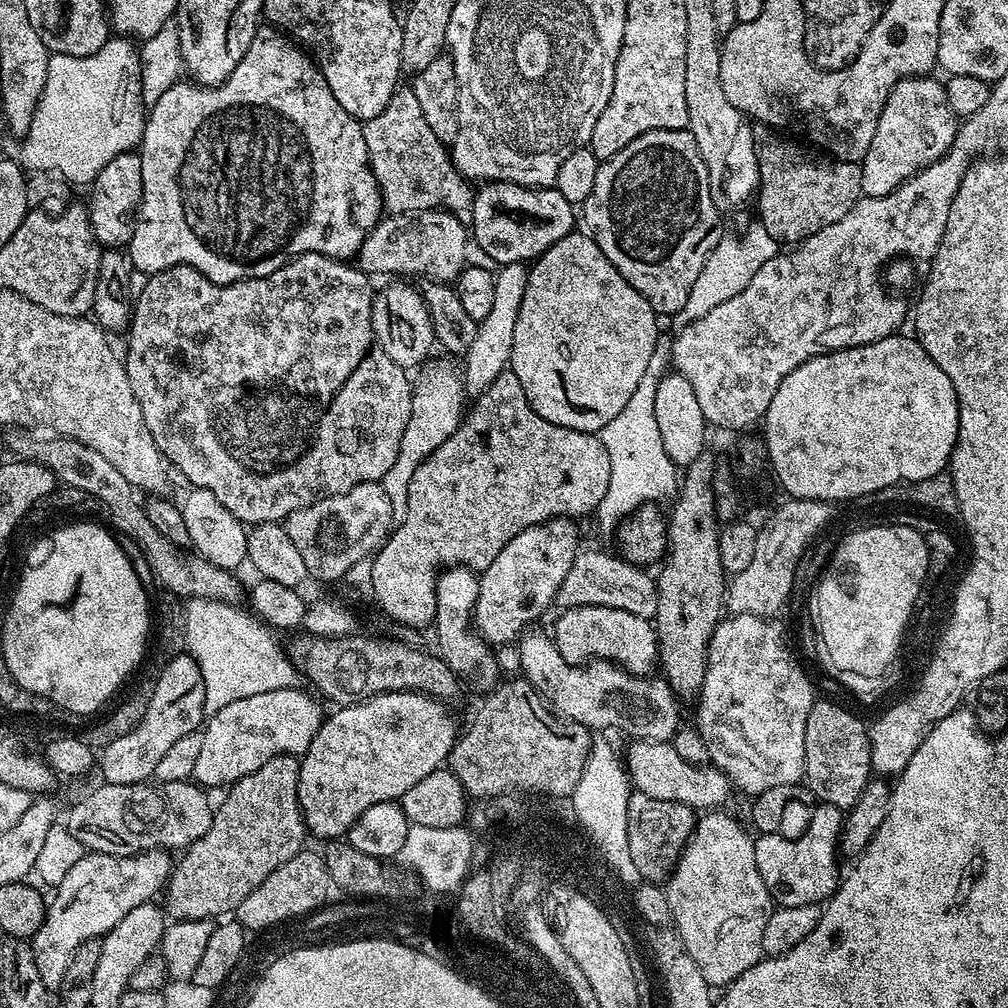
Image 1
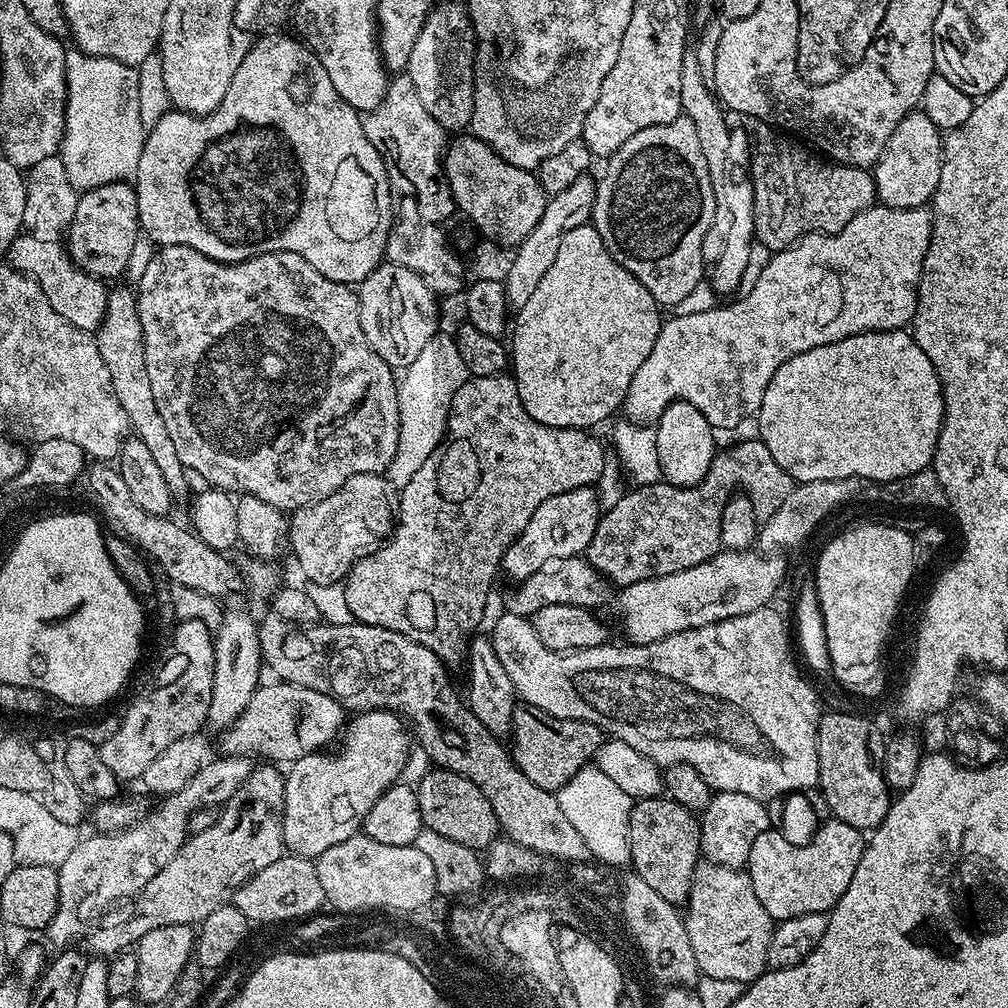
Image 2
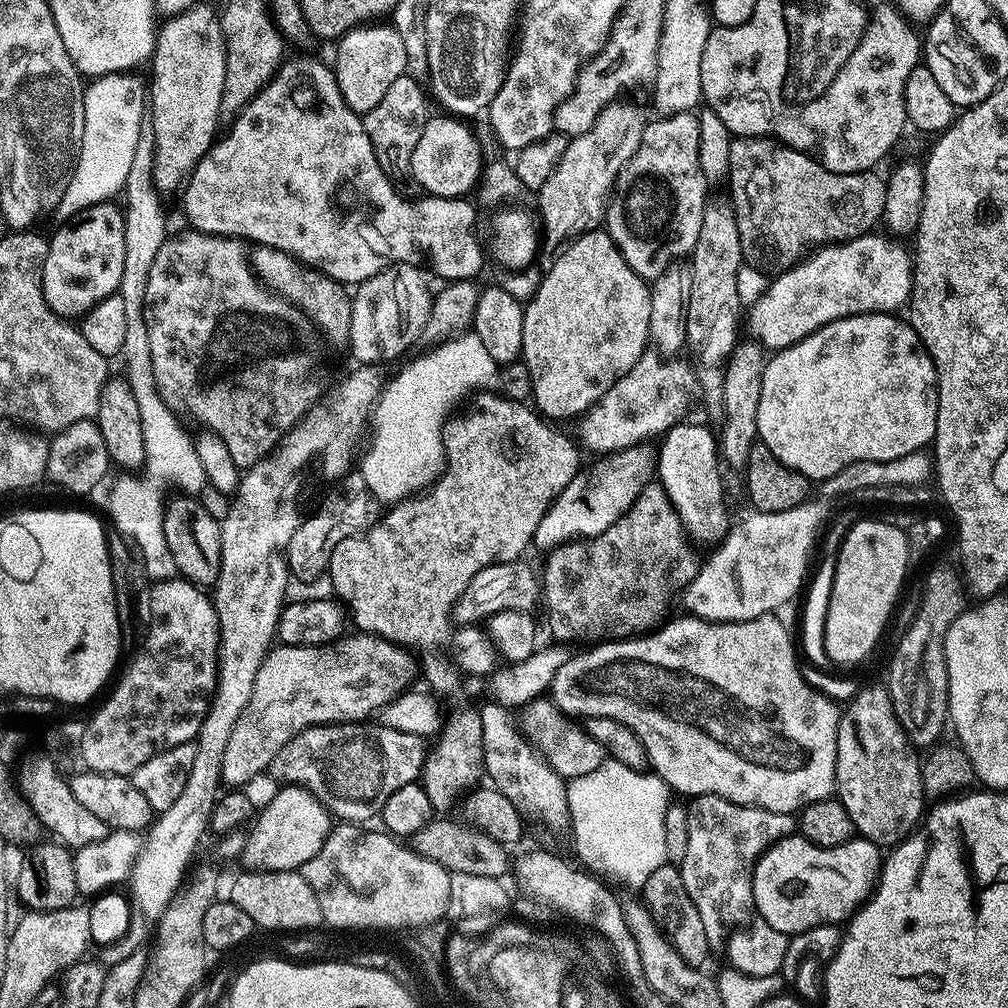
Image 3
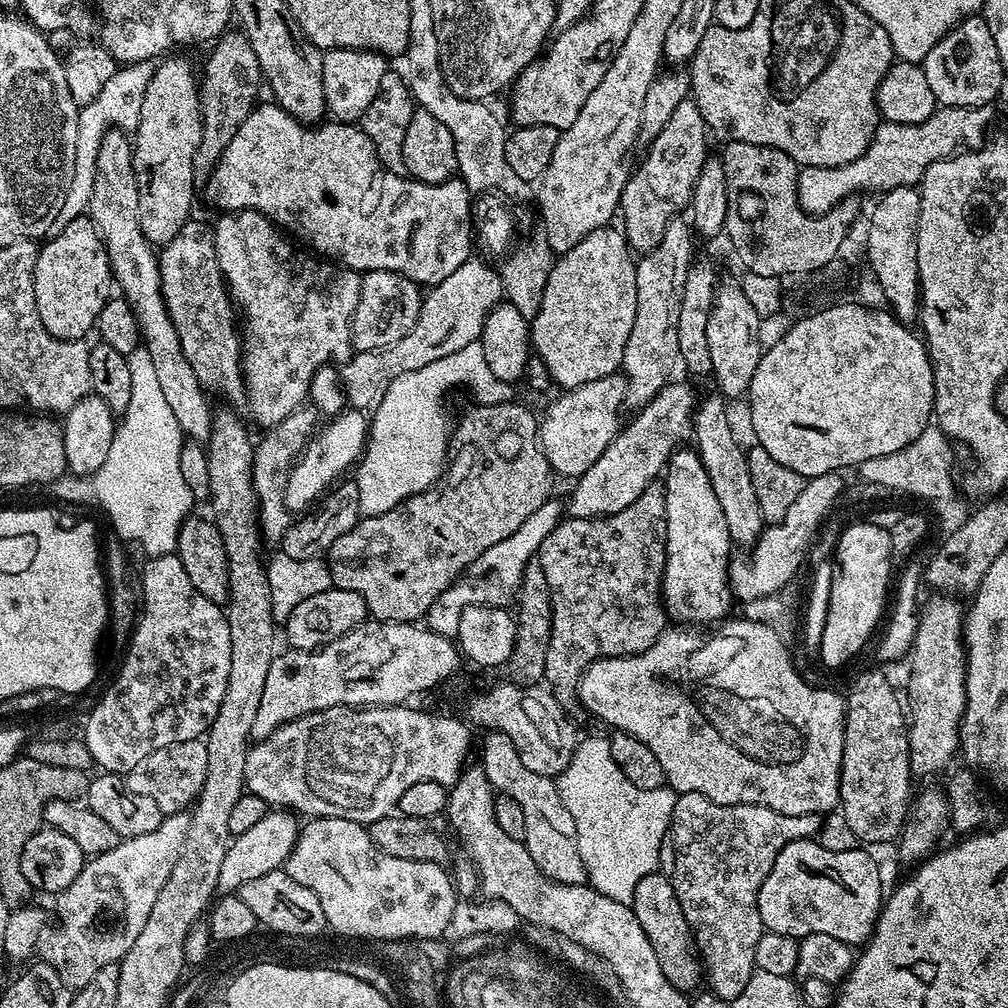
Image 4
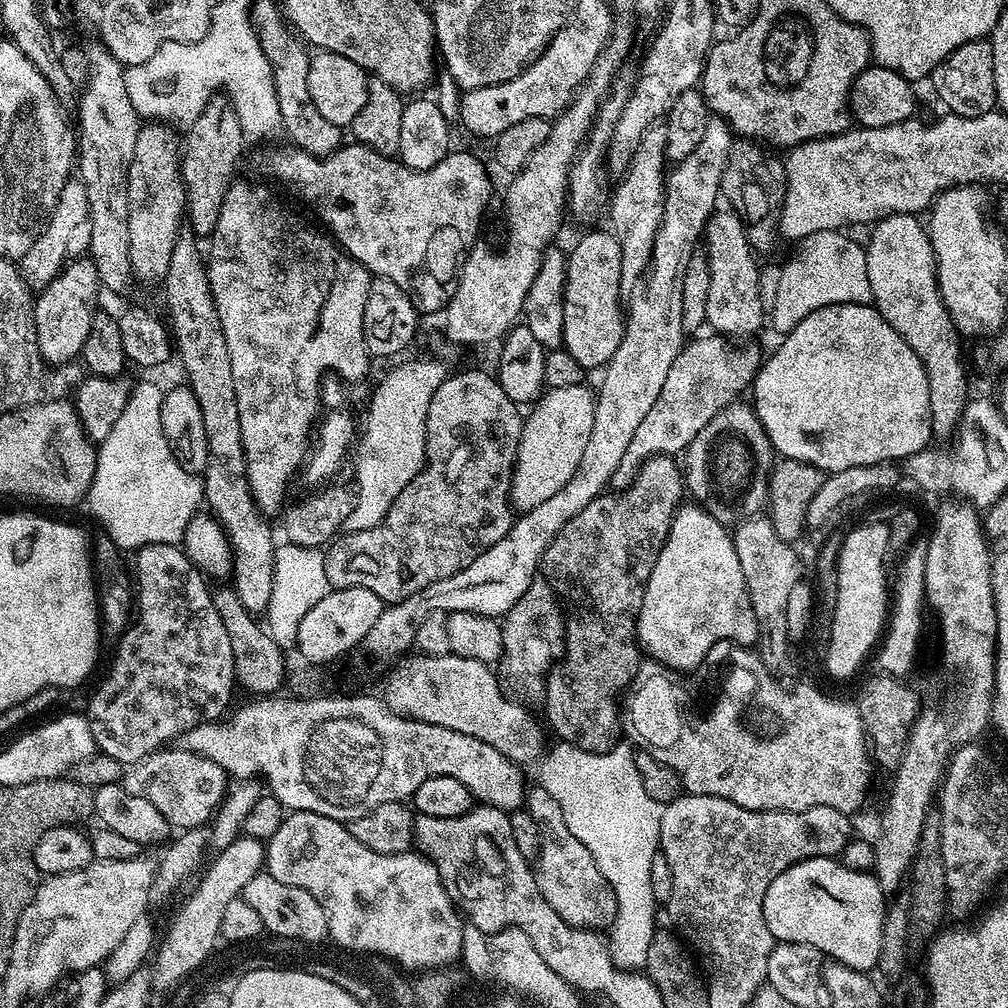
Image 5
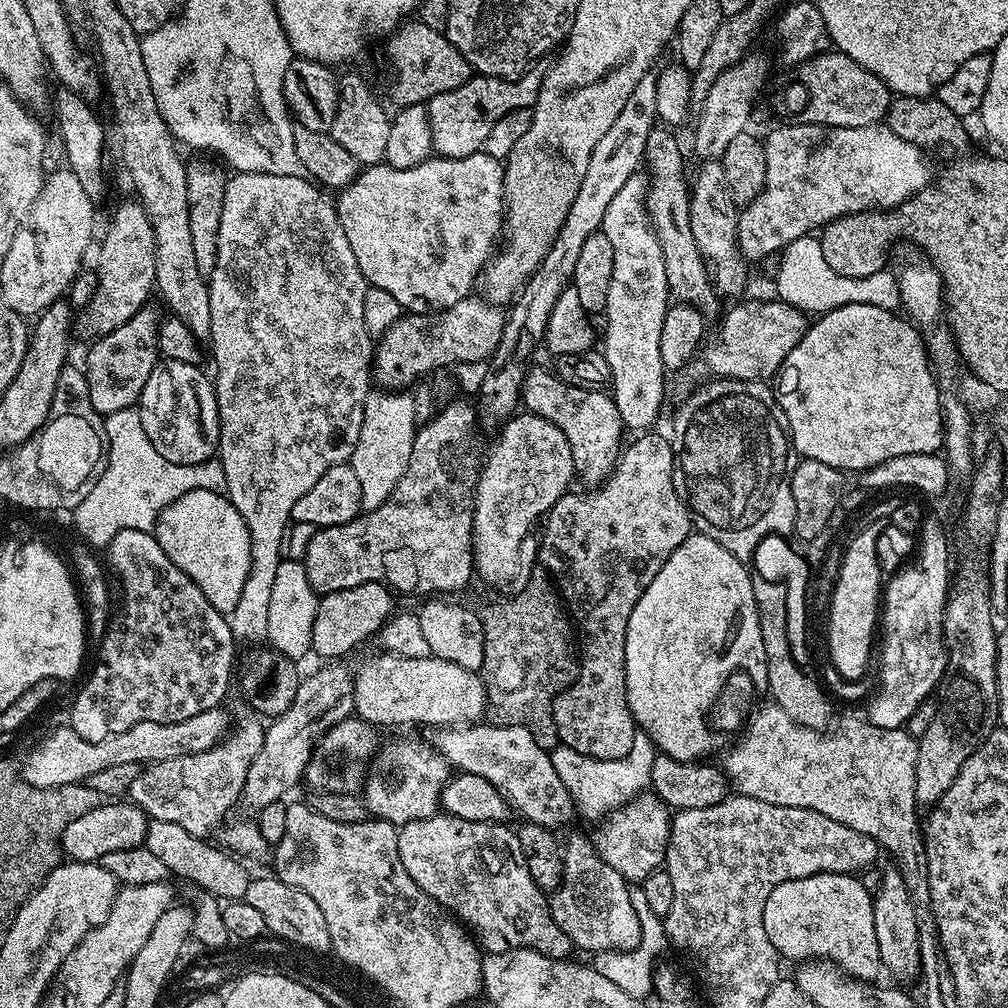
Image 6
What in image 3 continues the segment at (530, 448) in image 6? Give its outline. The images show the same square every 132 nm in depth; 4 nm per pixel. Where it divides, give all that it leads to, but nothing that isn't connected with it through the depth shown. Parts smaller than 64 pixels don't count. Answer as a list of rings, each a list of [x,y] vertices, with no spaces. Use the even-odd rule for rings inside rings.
[[[645,350],[632,369],[584,413],[579,421],[583,447],[593,448],[596,454],[621,452],[623,448],[651,441],[651,436],[663,437],[668,429],[681,423],[698,385],[693,365],[676,359],[680,358],[665,358],[659,351]]]

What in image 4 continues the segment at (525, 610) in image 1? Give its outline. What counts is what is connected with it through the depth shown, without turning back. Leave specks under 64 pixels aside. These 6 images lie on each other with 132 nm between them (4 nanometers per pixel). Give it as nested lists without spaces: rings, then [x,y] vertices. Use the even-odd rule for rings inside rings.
[[[669,382],[654,399],[635,413],[632,421],[625,423],[612,439],[612,445],[600,455],[598,462],[590,466],[575,481],[572,501],[566,504],[569,517],[577,516],[583,520],[613,516],[626,510],[646,490],[646,486],[657,483],[656,476],[665,471],[669,460],[692,436],[694,413],[698,407],[698,396],[692,393],[688,384]]]

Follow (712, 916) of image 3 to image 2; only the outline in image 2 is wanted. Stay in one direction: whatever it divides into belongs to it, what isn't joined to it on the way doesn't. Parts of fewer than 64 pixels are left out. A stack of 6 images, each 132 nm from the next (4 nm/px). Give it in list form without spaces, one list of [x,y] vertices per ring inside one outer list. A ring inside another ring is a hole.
[[[716,792],[708,807],[703,809],[699,825],[703,859],[710,864],[743,869],[750,858],[750,846],[754,846],[754,838],[769,831],[768,805],[765,801],[755,800],[746,794]]]

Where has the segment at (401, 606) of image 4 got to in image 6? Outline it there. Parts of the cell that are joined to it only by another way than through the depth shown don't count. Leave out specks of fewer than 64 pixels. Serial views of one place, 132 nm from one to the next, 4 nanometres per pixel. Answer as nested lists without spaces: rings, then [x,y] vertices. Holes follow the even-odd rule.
[[[420,444],[412,447],[408,471],[392,492],[391,500],[365,511],[350,522],[322,528],[311,534],[313,536],[304,548],[302,563],[310,586],[318,594],[346,590],[359,584],[382,584],[397,593],[417,592],[420,598],[424,598],[429,594],[456,592],[474,580],[472,512],[452,512],[452,488],[440,480],[440,456],[428,456],[428,460],[424,460]]]

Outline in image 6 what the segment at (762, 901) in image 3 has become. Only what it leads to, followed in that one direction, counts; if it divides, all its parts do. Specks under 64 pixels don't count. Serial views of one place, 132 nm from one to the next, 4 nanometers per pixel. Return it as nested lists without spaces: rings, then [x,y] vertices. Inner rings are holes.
[[[819,872],[797,880],[787,880],[774,889],[770,898],[766,898],[766,938],[774,942],[776,951],[785,961],[827,962],[835,964],[840,971],[848,973],[853,978],[859,978],[864,982],[871,981],[871,976],[882,972],[878,934],[874,934],[873,899],[873,893],[868,891],[860,878],[852,874],[843,876],[833,872]]]

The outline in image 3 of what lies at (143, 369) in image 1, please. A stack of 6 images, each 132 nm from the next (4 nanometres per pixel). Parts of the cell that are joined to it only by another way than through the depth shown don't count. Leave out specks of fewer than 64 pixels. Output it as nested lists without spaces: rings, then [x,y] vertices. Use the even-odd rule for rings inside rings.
[[[187,230],[169,235],[162,250],[154,258],[154,266],[150,266],[150,274],[146,278],[146,298],[144,299],[144,321],[146,322],[146,338],[150,340],[150,362],[156,389],[160,392],[166,406],[175,414],[193,416],[204,428],[209,428],[211,435],[226,444],[230,450],[230,458],[234,458],[237,468],[247,470],[253,468],[261,460],[273,455],[284,437],[292,431],[309,411],[325,395],[324,372],[320,363],[324,360],[324,340],[320,328],[308,313],[293,304],[287,296],[273,291],[257,275],[250,259],[250,248],[245,241],[235,236],[207,236],[204,232]]]

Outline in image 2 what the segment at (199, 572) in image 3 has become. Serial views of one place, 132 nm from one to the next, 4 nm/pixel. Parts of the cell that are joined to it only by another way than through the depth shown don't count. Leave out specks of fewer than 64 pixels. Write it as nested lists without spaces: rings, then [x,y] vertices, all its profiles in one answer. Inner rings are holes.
[[[116,286],[108,288],[106,314],[94,333],[98,354],[102,354],[102,362],[110,374],[112,393],[114,398],[118,398],[131,431],[142,442],[146,442],[154,462],[158,462],[158,470],[162,470],[162,478],[166,480],[169,491],[173,497],[180,498],[190,492],[190,476],[174,451],[170,434],[166,434],[166,426],[162,423],[162,414],[158,414],[158,406],[154,406],[154,390],[150,387],[150,374],[146,374],[146,354],[142,342],[142,322],[138,322],[136,294],[131,287],[114,287]]]

